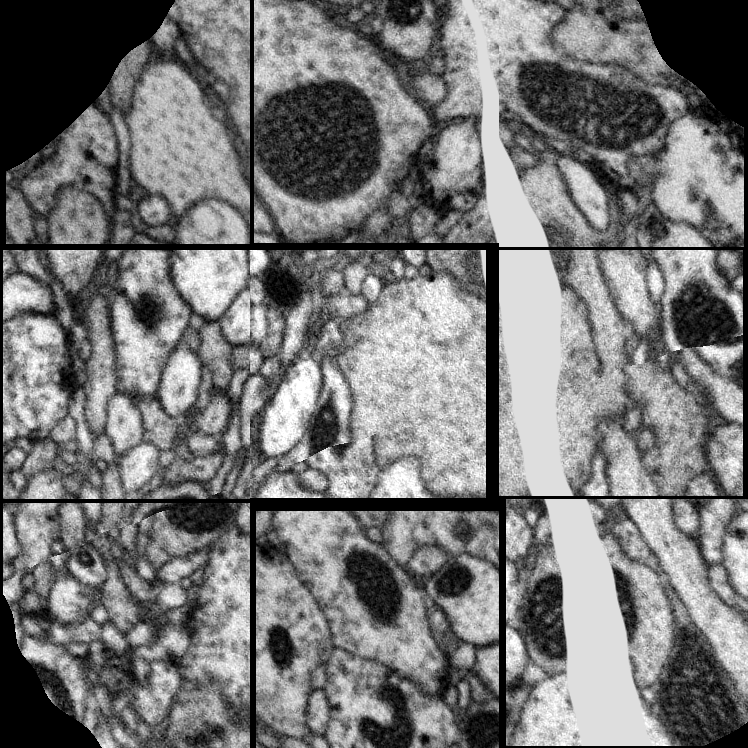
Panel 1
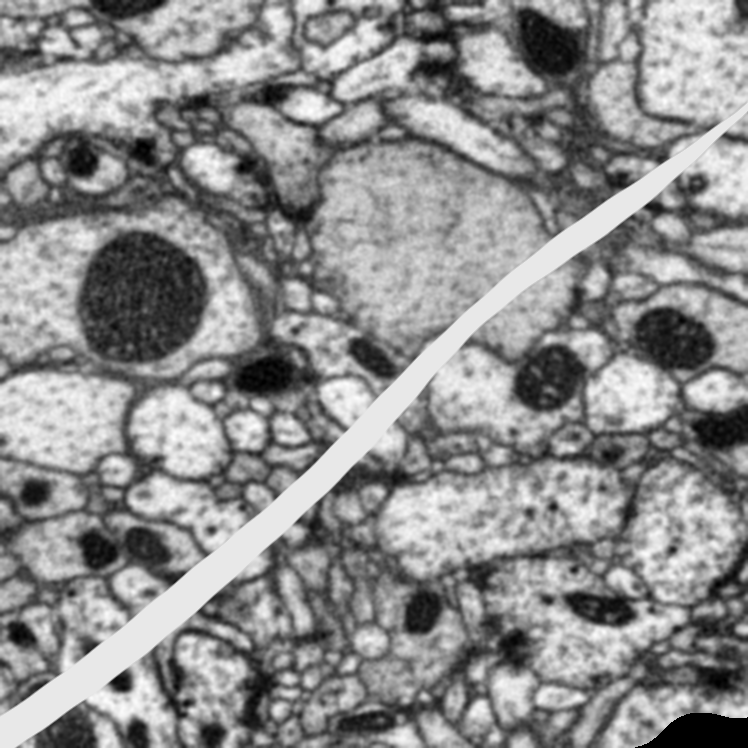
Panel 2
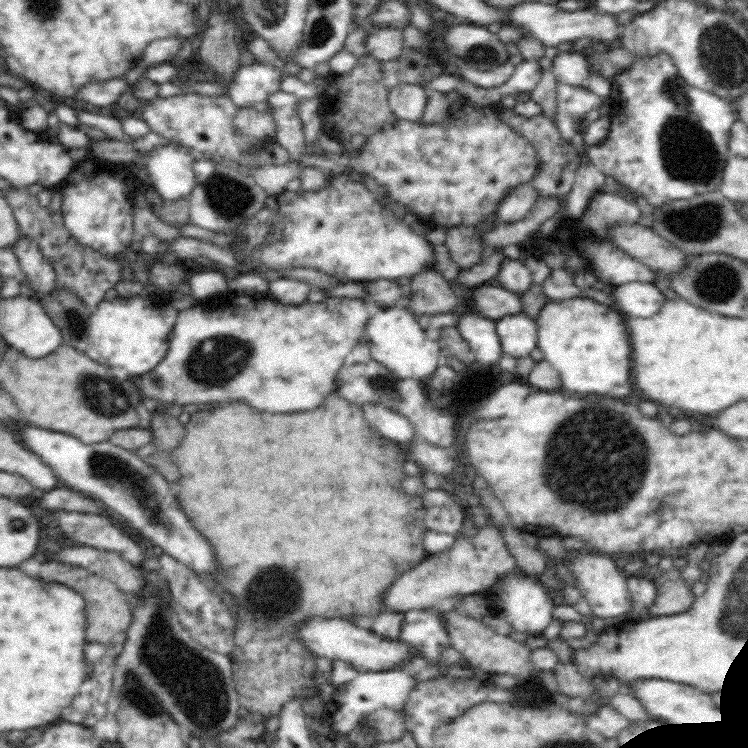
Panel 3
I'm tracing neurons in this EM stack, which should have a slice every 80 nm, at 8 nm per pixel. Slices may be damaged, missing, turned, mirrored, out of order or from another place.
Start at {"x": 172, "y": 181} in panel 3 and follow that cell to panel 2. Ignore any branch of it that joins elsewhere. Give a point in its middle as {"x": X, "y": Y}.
{"x": 626, "y": 584}

